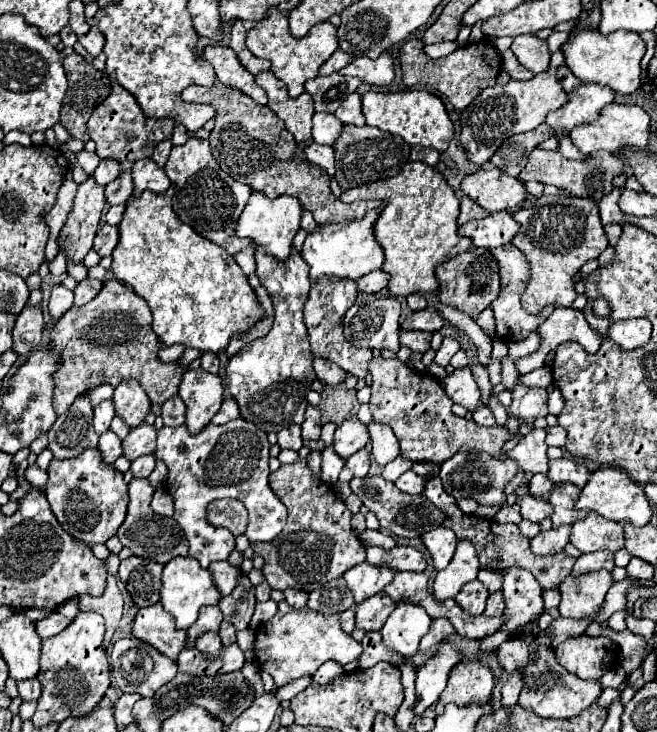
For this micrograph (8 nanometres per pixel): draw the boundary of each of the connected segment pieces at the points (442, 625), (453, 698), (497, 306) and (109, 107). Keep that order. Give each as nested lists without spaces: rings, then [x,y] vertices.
[[[444,618],[432,620],[430,632],[420,642],[420,650],[430,650],[430,648],[442,644],[444,640],[448,640],[448,636],[452,636],[452,634],[454,634],[454,626],[448,620],[444,620]]]
[[[460,662],[452,668],[448,686],[440,694],[436,702],[436,716],[444,712],[444,706],[454,702],[458,706],[470,706],[470,704],[488,704],[492,698],[494,688],[494,676],[490,668],[482,666],[480,662]]]
[[[506,244],[506,246],[500,246],[500,248],[492,248],[490,252],[496,256],[498,266],[500,266],[500,276],[502,276],[500,296],[492,304],[494,316],[496,316],[496,334],[498,334],[498,338],[508,338],[508,342],[524,340],[530,332],[534,332],[550,316],[552,308],[542,310],[538,316],[532,316],[532,314],[528,314],[522,308],[520,294],[524,292],[524,286],[526,286],[526,282],[530,278],[530,266],[528,266],[528,260],[524,258],[524,254],[520,254],[520,250],[514,244]]]
[[[112,82],[110,96],[92,112],[88,120],[90,138],[96,142],[96,154],[100,158],[110,158],[118,162],[136,162],[140,158],[152,156],[158,142],[172,138],[174,122],[170,118],[146,118],[140,110],[136,98],[126,92],[118,82]]]

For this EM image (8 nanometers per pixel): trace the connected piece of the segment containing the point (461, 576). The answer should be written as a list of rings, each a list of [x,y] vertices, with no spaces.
[[[468,540],[458,542],[452,562],[444,570],[440,570],[434,580],[434,586],[432,586],[434,598],[438,598],[440,602],[448,600],[448,598],[456,598],[460,588],[466,582],[476,578],[478,570],[480,570],[480,566],[478,566],[478,558],[476,558],[476,550],[474,550],[472,542],[468,542]]]

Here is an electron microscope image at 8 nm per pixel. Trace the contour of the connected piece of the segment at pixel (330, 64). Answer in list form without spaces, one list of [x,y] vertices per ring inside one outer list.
[[[338,48],[338,50],[320,66],[320,74],[322,74],[322,76],[328,76],[328,74],[332,74],[332,72],[338,72],[338,70],[342,70],[344,66],[348,66],[348,62],[352,62],[352,58]]]

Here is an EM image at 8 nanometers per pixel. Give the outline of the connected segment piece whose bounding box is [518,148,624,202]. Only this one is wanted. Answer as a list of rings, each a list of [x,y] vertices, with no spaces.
[[[534,148],[526,168],[520,172],[520,180],[528,182],[528,180],[536,180],[542,184],[552,184],[560,190],[566,190],[572,196],[580,196],[580,198],[592,198],[594,202],[602,200],[604,196],[608,196],[612,192],[612,180],[622,172],[622,160],[616,158],[610,152],[596,152],[592,154],[586,162],[574,162],[574,160],[566,160],[558,150],[540,150]]]

